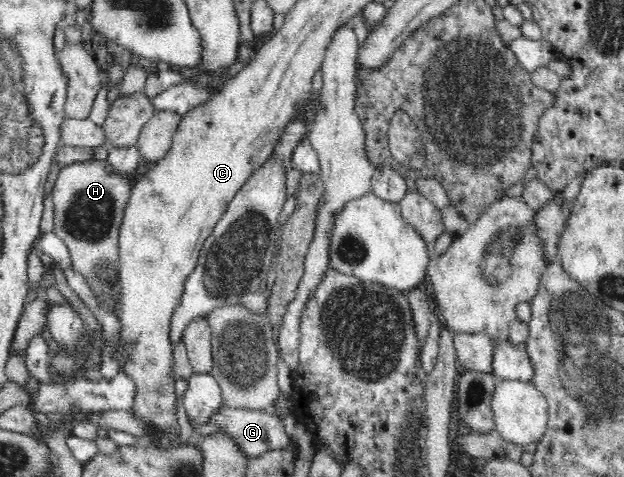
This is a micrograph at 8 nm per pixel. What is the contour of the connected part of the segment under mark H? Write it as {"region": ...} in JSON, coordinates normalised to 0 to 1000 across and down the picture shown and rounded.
{"region":[[[170,338],[120,340],[99,352],[91,373],[83,405],[85,486],[106,512],[112,532],[109,564],[141,585],[155,543],[173,535],[176,545],[191,545],[189,478],[196,440],[205,423],[208,379],[178,358]]]}

